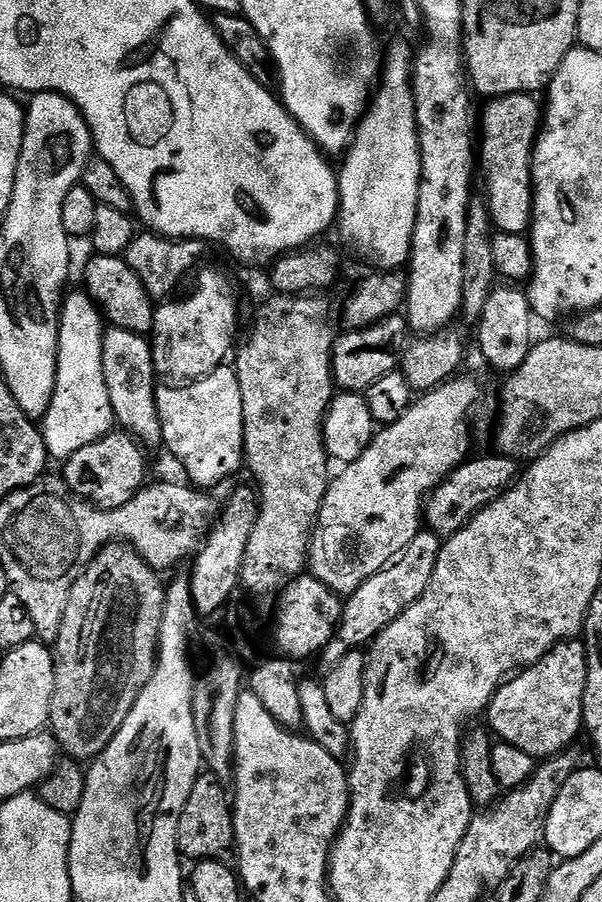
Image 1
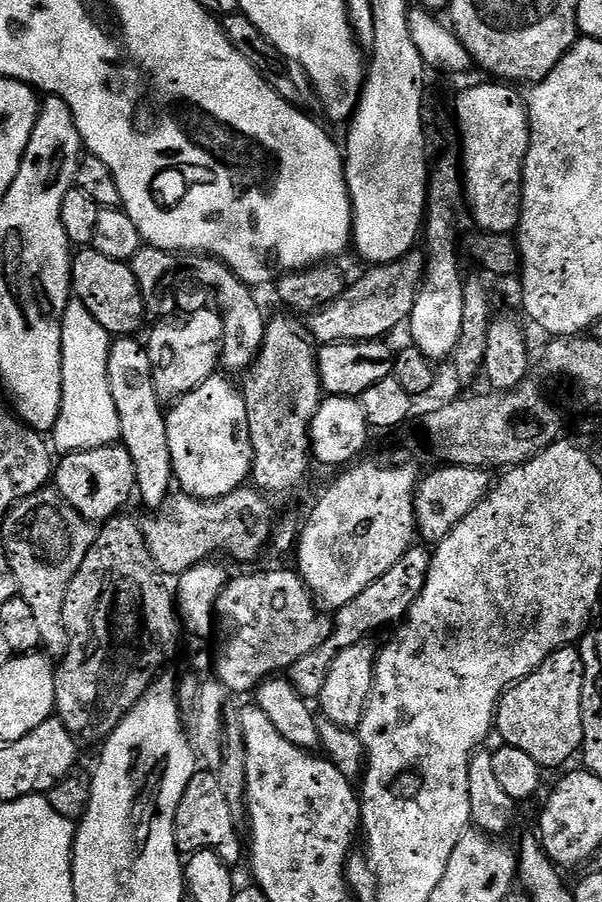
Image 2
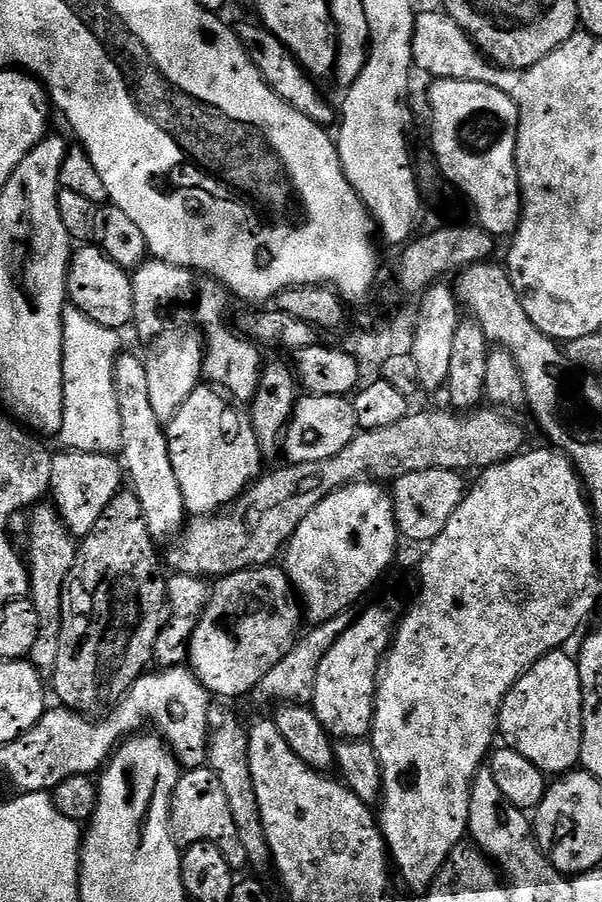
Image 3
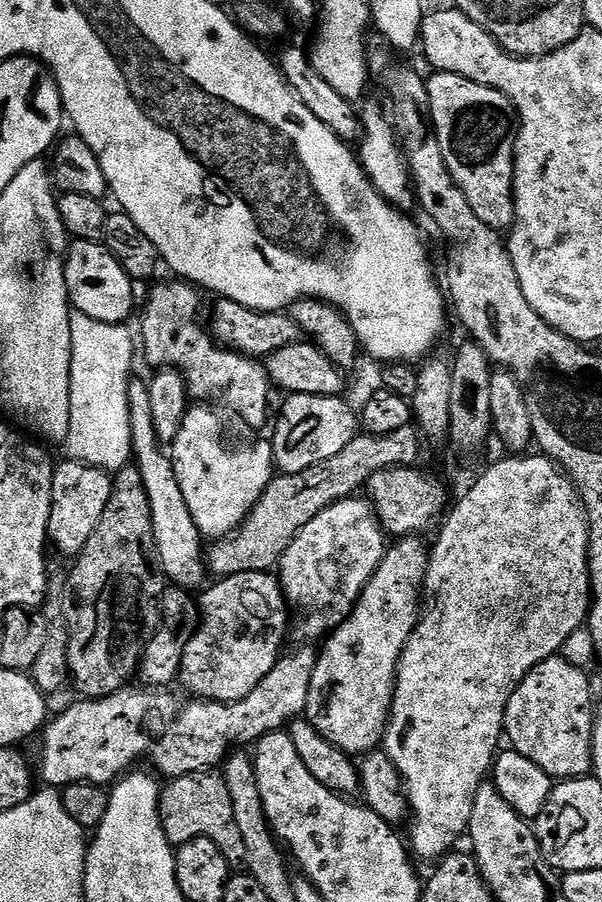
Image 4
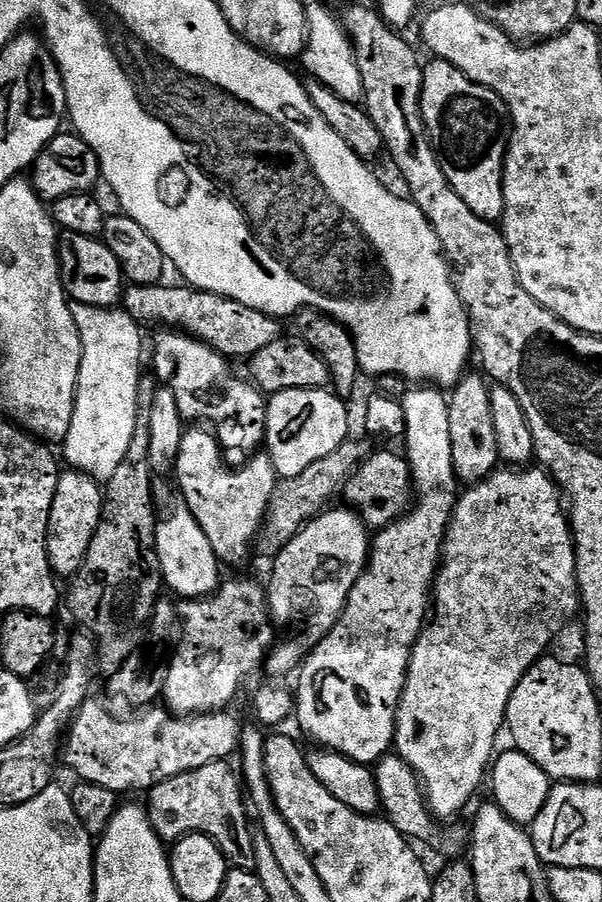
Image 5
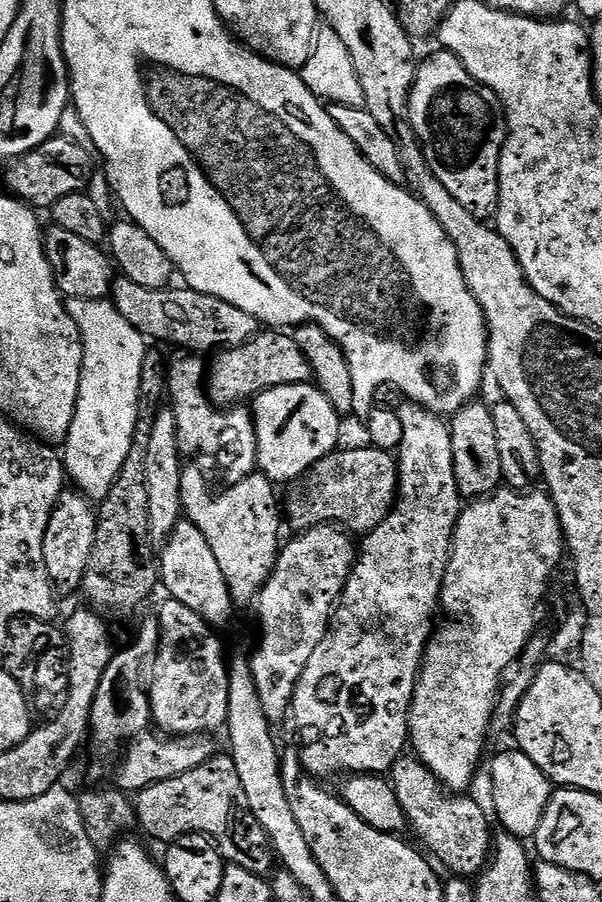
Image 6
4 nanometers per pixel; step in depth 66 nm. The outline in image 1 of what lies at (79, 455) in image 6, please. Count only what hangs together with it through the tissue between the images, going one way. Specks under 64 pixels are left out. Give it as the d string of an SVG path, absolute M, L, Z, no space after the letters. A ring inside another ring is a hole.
M69 291L62 301L56 385L50 406L42 417L44 445L49 457L57 462L70 459L82 446L98 442L98 438L114 428L106 374L102 374L102 338L106 324L96 301L87 291L79 291Z

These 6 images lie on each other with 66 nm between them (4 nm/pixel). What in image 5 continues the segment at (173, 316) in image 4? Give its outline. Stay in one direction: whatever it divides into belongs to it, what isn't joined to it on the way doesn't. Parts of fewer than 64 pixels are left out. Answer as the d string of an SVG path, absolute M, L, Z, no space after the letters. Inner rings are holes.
M179 330L161 331L161 336L156 340L156 349L152 352L152 368L160 380L159 383L170 388L174 398L177 399L178 412L182 415L185 423L188 424L206 424L209 418L212 418L212 426L216 427L217 439L222 442L232 440L236 448L246 444L250 452L259 443L265 441L265 424L268 417L267 399L251 381L240 379L232 373L231 364L227 357L217 353L210 345L202 343L201 340L195 340L187 332Z

